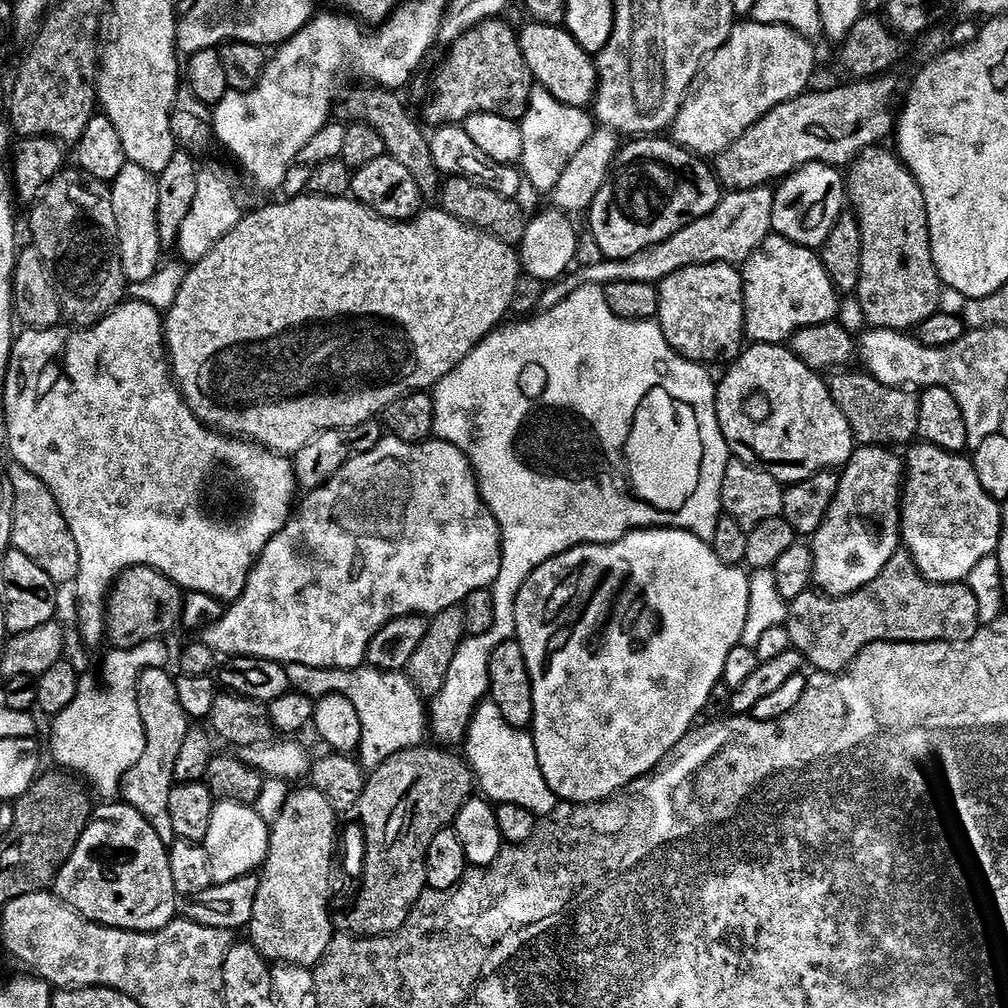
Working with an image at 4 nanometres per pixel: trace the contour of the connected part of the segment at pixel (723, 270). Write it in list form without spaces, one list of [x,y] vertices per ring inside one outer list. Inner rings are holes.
[[[708,263],[684,267],[675,271],[657,285],[658,314],[656,321],[660,326],[704,326],[704,312],[720,312],[720,302],[736,302],[736,292],[742,287],[741,271],[726,263]]]

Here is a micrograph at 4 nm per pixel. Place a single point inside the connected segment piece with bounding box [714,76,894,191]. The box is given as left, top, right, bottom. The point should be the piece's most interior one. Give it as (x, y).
(832, 127)

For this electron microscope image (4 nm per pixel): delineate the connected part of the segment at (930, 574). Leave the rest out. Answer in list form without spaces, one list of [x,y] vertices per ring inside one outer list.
[[[971,465],[968,470],[948,478],[948,522],[900,522],[900,539],[903,547],[916,556],[919,566],[922,566],[919,574],[928,581],[939,584],[961,583],[982,558],[997,551],[1002,523],[1000,508],[1001,501],[995,500],[978,482],[974,466]]]

